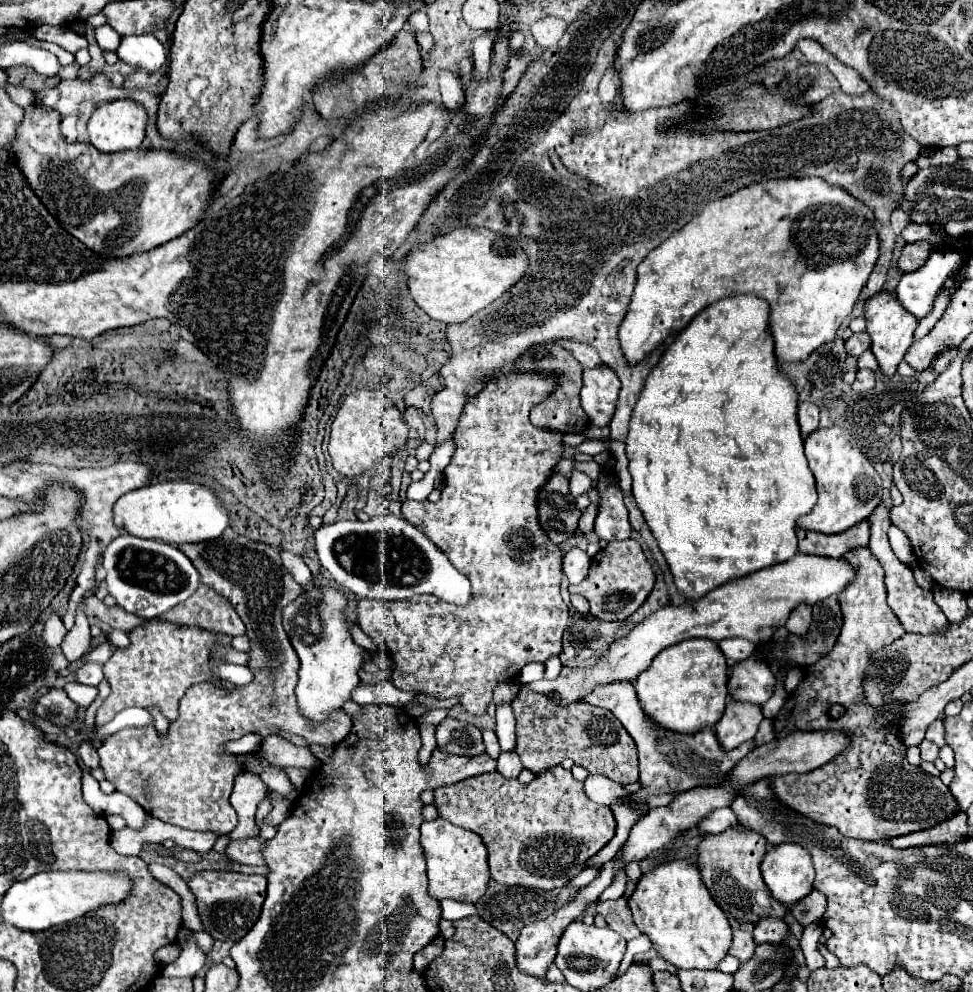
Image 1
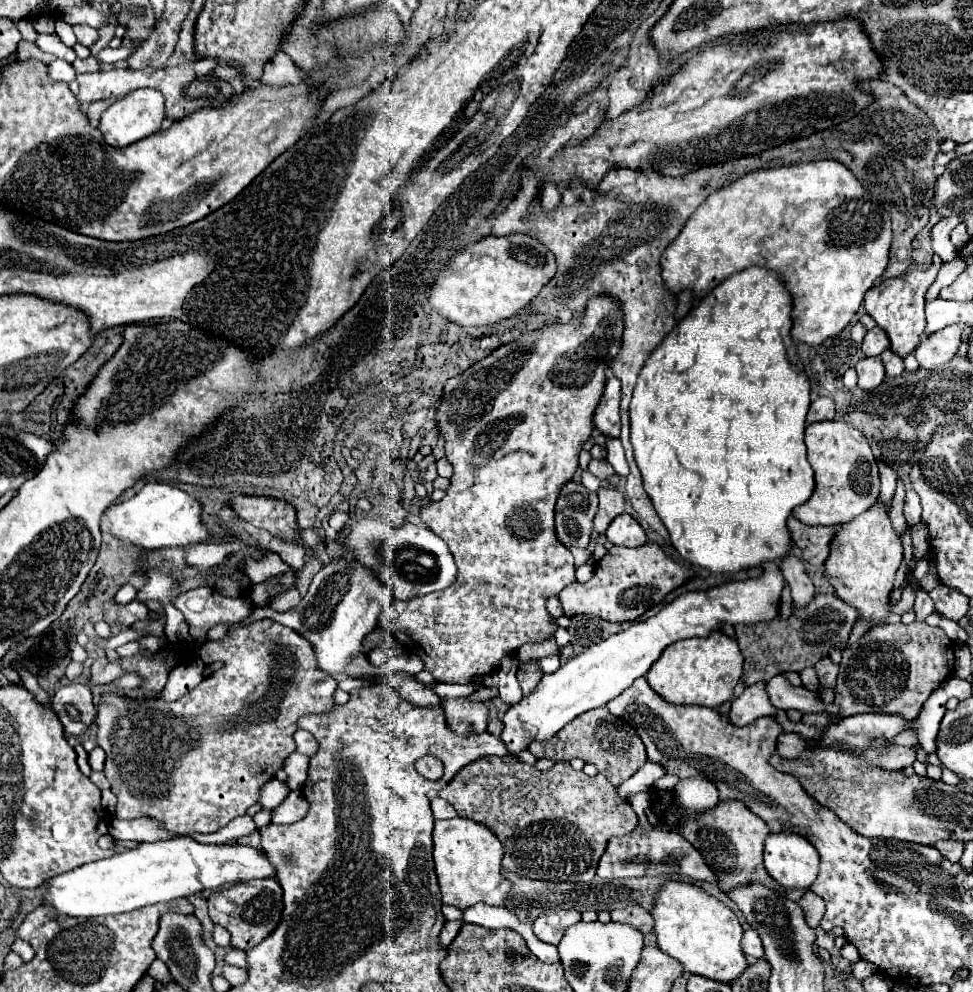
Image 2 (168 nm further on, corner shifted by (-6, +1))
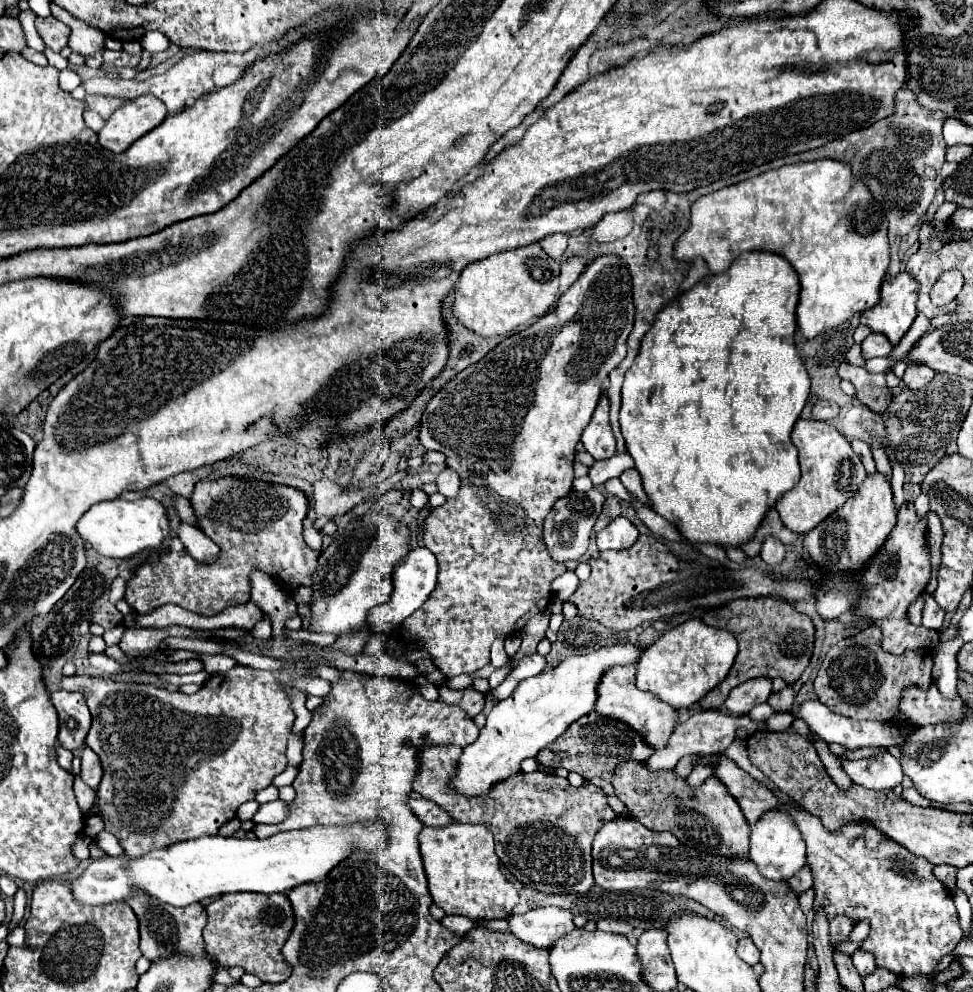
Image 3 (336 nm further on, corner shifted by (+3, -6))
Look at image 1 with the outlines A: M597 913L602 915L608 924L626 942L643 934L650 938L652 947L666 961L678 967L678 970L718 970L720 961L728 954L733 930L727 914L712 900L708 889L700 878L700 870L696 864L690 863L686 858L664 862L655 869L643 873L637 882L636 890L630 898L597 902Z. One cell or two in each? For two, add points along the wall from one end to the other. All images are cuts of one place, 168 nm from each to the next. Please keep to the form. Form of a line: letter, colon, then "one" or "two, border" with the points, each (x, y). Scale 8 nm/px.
A: two, border (627, 900), (633, 922), (641, 933)

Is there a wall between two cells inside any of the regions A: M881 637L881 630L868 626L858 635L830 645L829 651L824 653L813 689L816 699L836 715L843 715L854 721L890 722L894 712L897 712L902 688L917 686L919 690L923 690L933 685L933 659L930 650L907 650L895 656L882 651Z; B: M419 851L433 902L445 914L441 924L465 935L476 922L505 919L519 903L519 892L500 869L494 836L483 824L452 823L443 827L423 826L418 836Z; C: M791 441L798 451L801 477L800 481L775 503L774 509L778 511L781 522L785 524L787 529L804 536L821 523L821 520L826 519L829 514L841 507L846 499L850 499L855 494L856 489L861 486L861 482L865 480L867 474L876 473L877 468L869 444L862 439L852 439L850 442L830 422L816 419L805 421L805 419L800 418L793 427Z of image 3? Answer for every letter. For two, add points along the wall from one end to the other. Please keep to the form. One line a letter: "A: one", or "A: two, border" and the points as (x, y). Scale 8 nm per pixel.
A: one
B: two, border (446, 915), (466, 916), (475, 922)
C: two, border (850, 442), (852, 450), (868, 473)

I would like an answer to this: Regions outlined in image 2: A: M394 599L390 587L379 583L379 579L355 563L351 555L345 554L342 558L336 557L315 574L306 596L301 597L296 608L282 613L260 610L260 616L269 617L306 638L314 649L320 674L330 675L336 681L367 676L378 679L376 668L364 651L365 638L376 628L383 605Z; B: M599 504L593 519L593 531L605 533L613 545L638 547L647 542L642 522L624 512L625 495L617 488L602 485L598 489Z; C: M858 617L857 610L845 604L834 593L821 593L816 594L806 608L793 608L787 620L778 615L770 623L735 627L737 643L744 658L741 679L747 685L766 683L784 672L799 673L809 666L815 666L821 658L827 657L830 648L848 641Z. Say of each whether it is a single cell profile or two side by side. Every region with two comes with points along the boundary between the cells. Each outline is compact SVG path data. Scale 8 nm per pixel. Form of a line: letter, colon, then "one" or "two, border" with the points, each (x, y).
A: one
B: two, border (624, 513), (619, 513), (607, 525), (605, 533)
C: one

